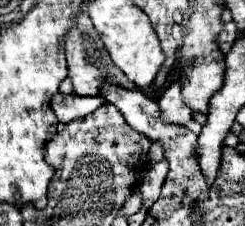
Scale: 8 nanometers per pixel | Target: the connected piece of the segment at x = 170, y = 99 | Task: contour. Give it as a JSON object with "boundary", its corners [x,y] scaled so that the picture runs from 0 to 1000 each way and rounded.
{"boundary":[[[702,363],[661,407],[661,425],[645,434],[645,469],[661,487],[661,522],[678,540],[702,540],[702,549],[743,549],[743,558],[759,558],[808,597],[820,584],[824,553],[776,522],[776,478],[759,478],[759,460],[743,460],[735,398],[743,398],[743,372]]]}

